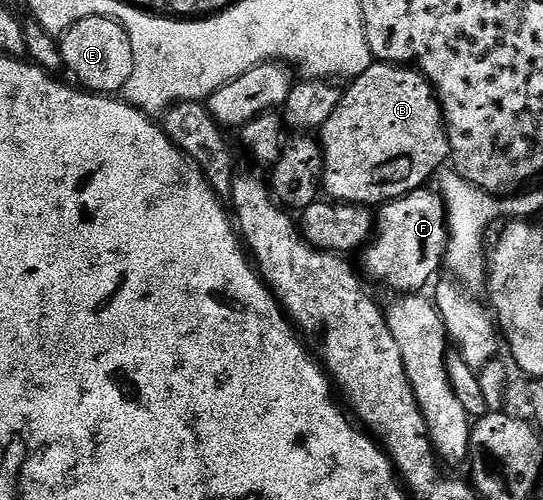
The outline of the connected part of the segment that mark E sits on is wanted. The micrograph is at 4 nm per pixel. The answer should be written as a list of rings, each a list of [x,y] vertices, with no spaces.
[[[90,16],[74,23],[67,32],[61,34],[59,40],[61,57],[64,67],[74,73],[74,78],[87,92],[103,93],[105,95],[119,94],[133,74],[134,55],[130,45],[129,33],[123,24],[112,17]]]

